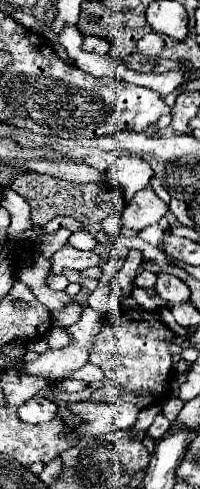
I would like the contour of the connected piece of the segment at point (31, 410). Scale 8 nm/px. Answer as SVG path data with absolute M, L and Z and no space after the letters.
M34 396L24 406L18 408L18 418L28 424L42 424L48 420L54 420L58 412L58 406L42 396Z

